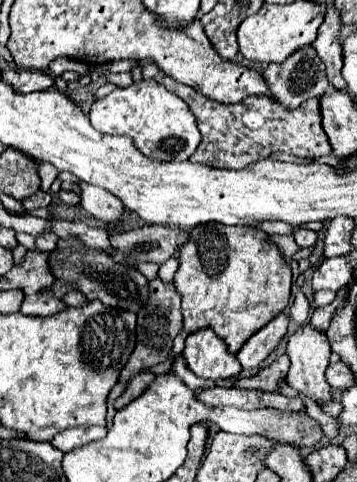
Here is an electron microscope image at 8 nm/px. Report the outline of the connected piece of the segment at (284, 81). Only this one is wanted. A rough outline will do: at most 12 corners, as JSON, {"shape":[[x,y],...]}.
{"shape":[[313,47],[269,65],[271,95],[295,109],[329,89]]}

